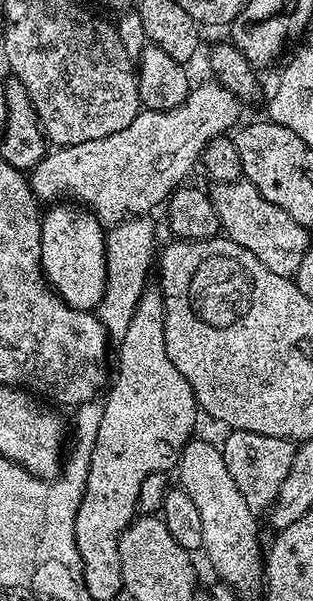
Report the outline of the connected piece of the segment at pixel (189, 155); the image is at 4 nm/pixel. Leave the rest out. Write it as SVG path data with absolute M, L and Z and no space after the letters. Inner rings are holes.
M220 83L195 84L186 101L174 109L144 109L126 129L118 129L110 137L49 150L30 171L32 192L40 201L56 201L59 195L69 195L69 200L91 211L104 225L121 223L133 215L148 215L187 180L184 178L192 166L197 166L207 143L231 132L241 122L240 110L240 100Z

